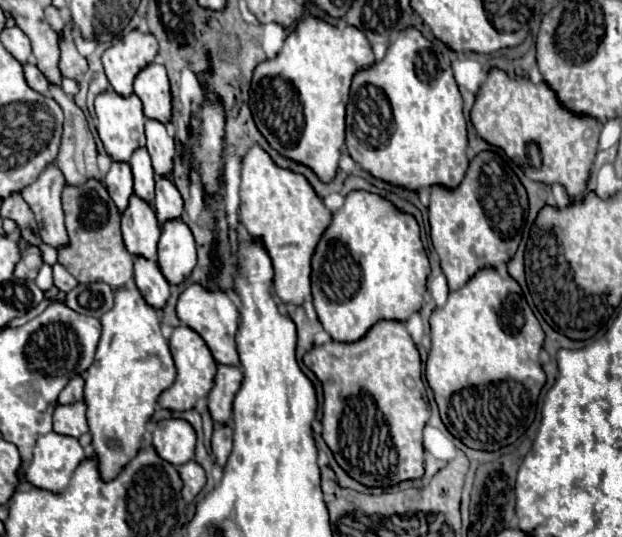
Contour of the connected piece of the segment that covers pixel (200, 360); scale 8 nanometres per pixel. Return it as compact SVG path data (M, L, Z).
M177 326L173 330L169 348L171 348L175 366L177 366L177 378L175 378L175 384L159 396L159 406L165 410L171 410L171 412L193 410L197 398L205 398L213 390L213 372L217 372L217 362L213 360L203 338L187 326Z

